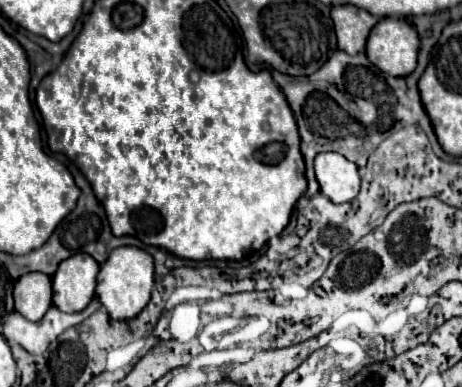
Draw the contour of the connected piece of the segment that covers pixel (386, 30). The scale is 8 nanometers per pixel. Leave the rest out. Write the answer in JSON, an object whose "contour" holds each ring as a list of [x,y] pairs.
{"contour":[[[382,18],[366,44],[368,60],[390,76],[408,76],[416,68],[420,38],[414,26],[402,18]]]}

